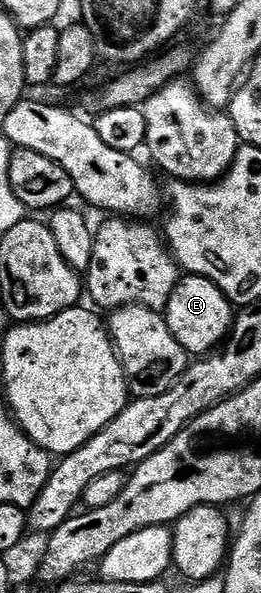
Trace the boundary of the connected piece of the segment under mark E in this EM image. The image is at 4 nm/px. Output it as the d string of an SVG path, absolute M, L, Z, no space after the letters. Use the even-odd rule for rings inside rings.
M181 276L180 281L174 287L174 293L170 295L170 303L162 312L164 322L170 327L170 335L174 335L174 339L178 339L178 343L182 343L182 347L189 355L207 355L219 350L232 331L233 304L214 282L205 277Z

